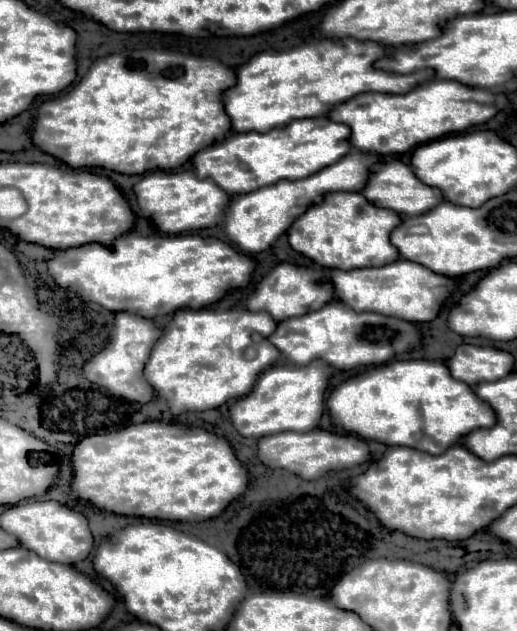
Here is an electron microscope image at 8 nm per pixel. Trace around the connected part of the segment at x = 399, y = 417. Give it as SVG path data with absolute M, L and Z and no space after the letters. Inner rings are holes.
M393 361L373 367L335 387L329 395L327 407L335 425L343 427L347 433L357 433L359 437L387 445L405 445L431 455L445 453L449 447L457 445L461 437L481 427L493 427L497 421L493 409L475 395L473 387L451 377L445 361Z

